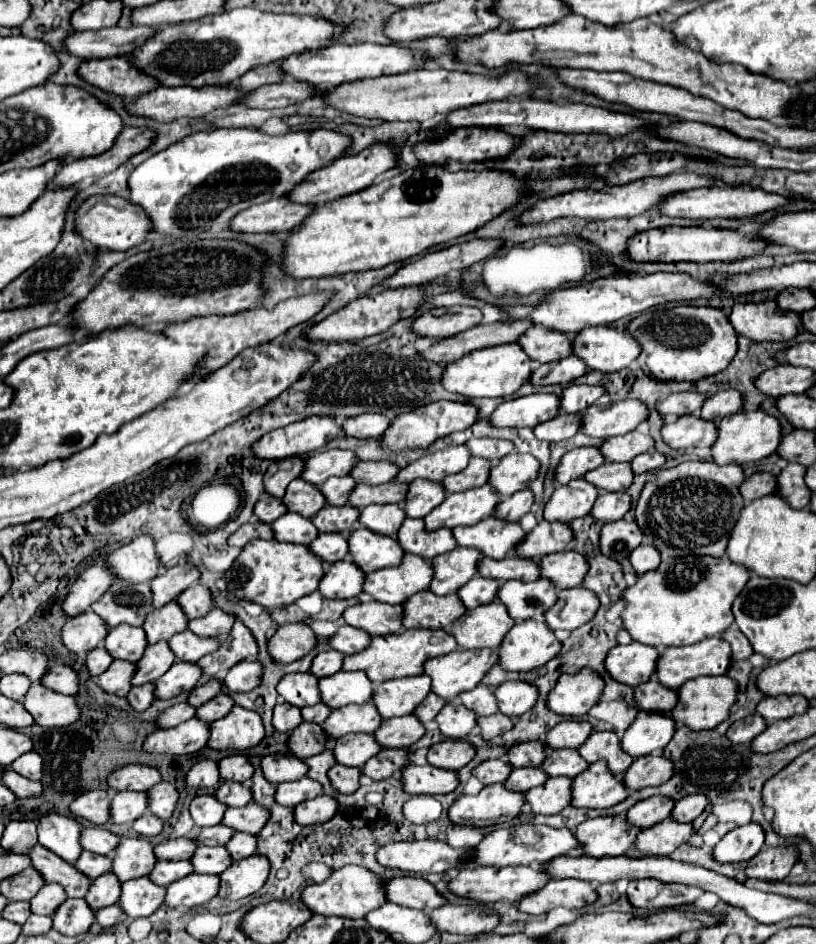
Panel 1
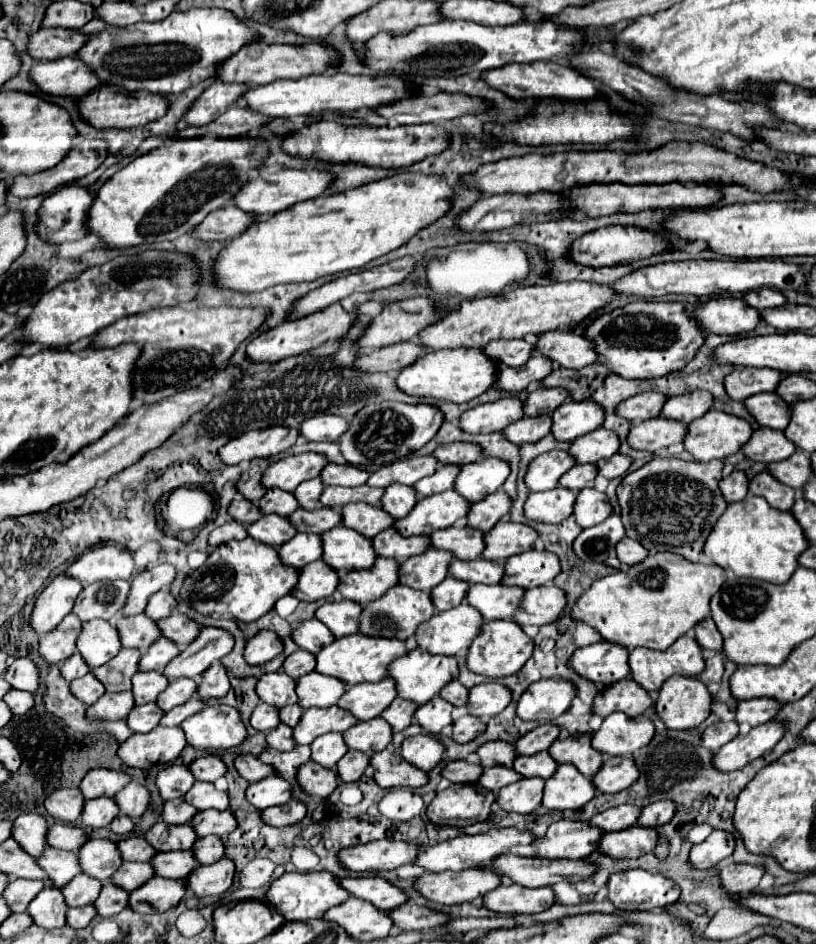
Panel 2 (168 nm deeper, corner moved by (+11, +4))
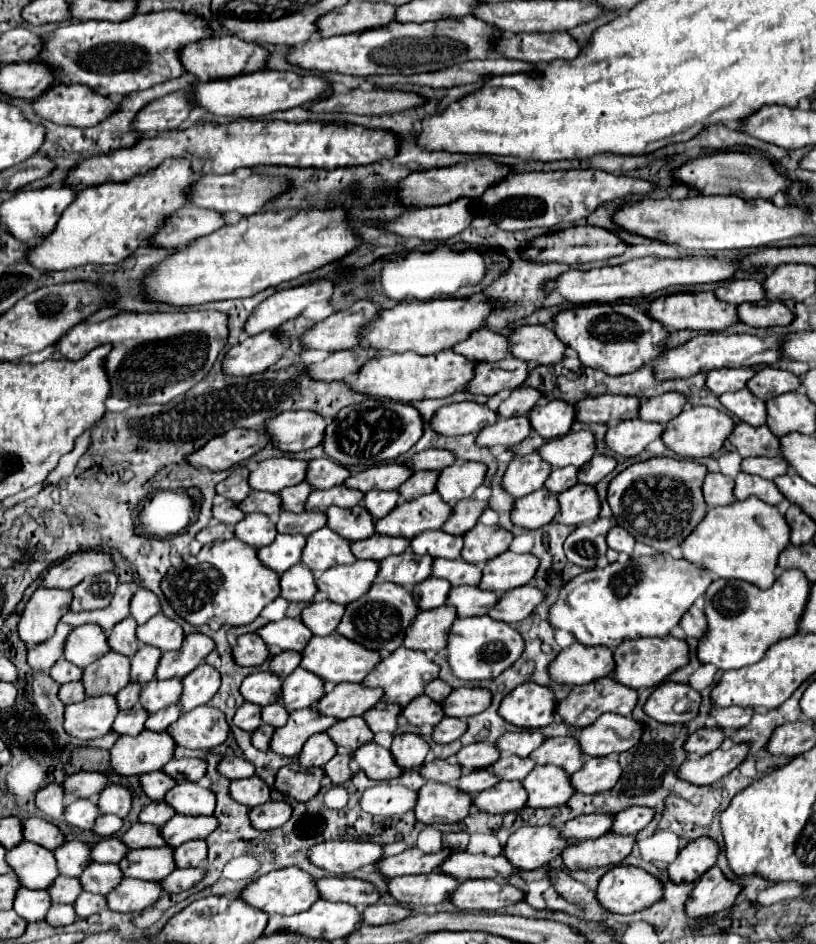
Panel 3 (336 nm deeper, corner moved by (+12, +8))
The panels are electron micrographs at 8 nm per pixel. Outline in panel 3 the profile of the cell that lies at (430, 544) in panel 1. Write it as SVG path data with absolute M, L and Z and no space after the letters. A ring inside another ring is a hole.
M374 533L368 539L362 541L354 541L352 543L352 553L358 559L374 559L374 561L382 561L384 557L390 555L400 555L404 551L408 551L410 541L404 537L384 537L380 533Z

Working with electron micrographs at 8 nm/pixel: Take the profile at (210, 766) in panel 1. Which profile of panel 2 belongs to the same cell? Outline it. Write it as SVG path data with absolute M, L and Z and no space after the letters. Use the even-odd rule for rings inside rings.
M169 765L163 771L159 771L159 775L155 779L155 785L157 785L163 801L183 797L191 789L193 783L195 783L195 779L185 765Z

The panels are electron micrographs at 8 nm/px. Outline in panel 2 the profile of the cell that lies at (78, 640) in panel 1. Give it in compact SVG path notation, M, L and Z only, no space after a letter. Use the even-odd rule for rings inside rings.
M69 613L53 633L45 633L45 637L39 637L41 657L49 665L55 665L71 657L77 651L75 649L77 633L81 633L81 621L75 613Z

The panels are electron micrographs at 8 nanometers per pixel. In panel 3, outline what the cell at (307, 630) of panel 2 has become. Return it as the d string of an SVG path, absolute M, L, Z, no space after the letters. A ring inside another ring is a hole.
M282 619L264 625L262 629L256 631L268 645L276 645L282 651L292 649L292 651L302 651L304 645L314 637L312 631L300 621L300 619Z

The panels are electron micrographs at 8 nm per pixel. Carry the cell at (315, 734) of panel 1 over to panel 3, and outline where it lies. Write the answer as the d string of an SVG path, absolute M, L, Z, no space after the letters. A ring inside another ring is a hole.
M260 725L254 733L252 733L252 745L260 751L268 751L270 749L270 741L272 741L272 733L274 727L272 725Z

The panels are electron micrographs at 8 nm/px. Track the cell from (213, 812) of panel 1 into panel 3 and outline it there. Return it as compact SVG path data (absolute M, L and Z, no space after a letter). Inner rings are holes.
M152 801L152 803L150 803L148 807L144 807L144 811L140 813L140 821L162 827L162 825L168 823L174 815L176 815L176 811L174 811L170 805L164 805L164 801Z

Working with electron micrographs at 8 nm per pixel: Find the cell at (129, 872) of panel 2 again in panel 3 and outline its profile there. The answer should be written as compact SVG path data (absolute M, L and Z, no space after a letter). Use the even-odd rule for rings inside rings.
M90 863L84 873L80 875L80 883L84 891L108 895L120 881L124 879L124 873L120 873L120 867L116 863Z

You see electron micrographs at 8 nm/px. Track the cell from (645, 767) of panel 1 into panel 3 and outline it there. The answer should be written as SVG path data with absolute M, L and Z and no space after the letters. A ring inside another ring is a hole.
M590 757L580 771L572 775L572 785L578 793L602 793L612 789L620 779L620 763L610 757Z

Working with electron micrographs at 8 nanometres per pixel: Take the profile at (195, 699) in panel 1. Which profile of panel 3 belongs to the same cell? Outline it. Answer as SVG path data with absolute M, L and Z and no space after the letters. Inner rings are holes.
M152 679L150 683L146 683L142 687L142 695L140 695L140 705L148 711L148 713L156 713L172 703L180 701L180 679Z

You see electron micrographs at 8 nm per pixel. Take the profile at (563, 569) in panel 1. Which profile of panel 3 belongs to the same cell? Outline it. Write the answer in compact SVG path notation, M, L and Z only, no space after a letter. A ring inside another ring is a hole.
M506 551L492 561L486 561L480 589L490 589L496 593L506 593L508 589L522 587L534 579L540 559L536 555L520 555Z

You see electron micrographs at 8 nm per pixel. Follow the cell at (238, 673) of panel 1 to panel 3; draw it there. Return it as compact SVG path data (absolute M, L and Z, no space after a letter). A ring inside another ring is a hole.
M204 663L200 667L196 667L192 673L188 673L188 677L182 679L184 691L182 691L182 713L190 711L194 707L206 705L220 689L220 673L216 673L216 669L212 669L212 665Z

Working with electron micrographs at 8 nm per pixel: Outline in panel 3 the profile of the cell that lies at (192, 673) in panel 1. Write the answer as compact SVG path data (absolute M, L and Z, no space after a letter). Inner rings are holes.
M136 681L128 683L128 685L116 695L120 709L132 709L134 705L138 705L138 701L140 701L140 689L142 689L140 683L136 683Z

